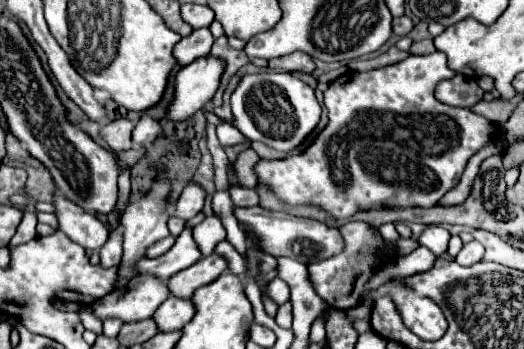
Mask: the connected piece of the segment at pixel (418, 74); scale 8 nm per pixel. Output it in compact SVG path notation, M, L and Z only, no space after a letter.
M434 52L428 56L408 56L406 60L392 64L392 66L384 66L380 70L370 70L370 72L346 72L340 78L336 78L328 90L324 92L324 104L328 108L328 126L320 132L320 136L314 140L314 144L310 148L306 148L302 154L292 154L284 160L260 160L256 164L256 174L258 174L258 182L268 184L278 196L280 200L284 200L286 204L314 204L324 208L328 214L332 214L334 218L348 218L352 216L356 210L366 210L366 208L388 208L388 206L422 206L422 208L430 208L434 204L438 204L438 200L452 188L458 184L466 162L484 146L488 146L492 142L492 136L498 132L498 126L494 122L490 122L488 118L472 112L472 110L464 110L464 108L450 108L442 102L438 102L434 98L434 88L440 80L446 80L454 76L454 72L446 66L446 56L442 52Z

